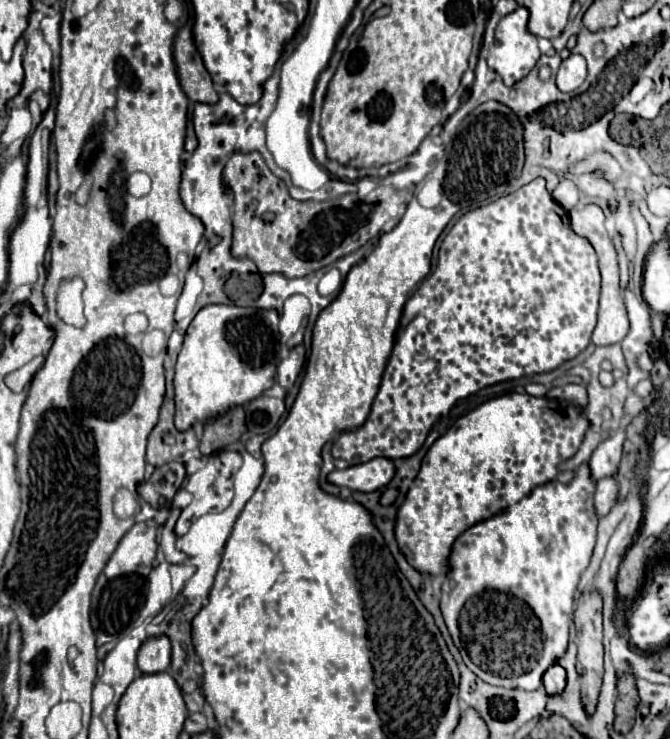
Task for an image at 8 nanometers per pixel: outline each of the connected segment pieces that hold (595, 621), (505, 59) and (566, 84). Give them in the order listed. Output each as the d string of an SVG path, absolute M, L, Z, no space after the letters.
M598 592L578 596L578 610L576 610L576 616L574 616L574 624L576 624L576 646L578 646L576 670L578 670L580 682L582 682L582 704L586 706L586 714L592 716L594 710L596 710L596 702L598 702L598 694L600 694L600 686L602 686L602 674L604 674L604 666L602 666L602 658L604 658L604 648L602 648L602 598L598 596Z
M518 6L514 12L506 14L498 26L496 26L496 42L490 46L490 56L488 56L488 66L504 80L506 86L516 84L522 80L538 62L540 50L538 50L538 38L528 32L528 16L530 12L524 6Z
M570 54L570 58L562 60L558 76L556 76L556 84L562 92L574 92L576 88L580 88L580 84L586 80L587 63L580 54Z

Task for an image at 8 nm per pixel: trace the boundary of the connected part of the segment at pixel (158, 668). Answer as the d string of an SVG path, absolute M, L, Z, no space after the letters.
M166 636L148 638L140 646L140 652L138 652L138 670L140 670L140 674L164 672L164 670L168 670L170 660L172 660L170 640Z

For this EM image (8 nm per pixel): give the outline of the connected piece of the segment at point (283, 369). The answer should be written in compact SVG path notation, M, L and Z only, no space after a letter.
M296 346L290 350L290 356L286 360L280 362L278 366L278 374L276 374L276 380L282 388L290 388L298 374L302 372L304 368L304 362L306 362L306 352L304 352L304 346Z

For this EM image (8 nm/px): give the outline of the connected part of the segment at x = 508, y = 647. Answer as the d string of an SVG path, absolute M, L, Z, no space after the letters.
M582 464L574 476L574 480L570 484L562 484L558 480L550 480L546 484L536 486L524 500L508 506L506 510L494 514L488 520L482 520L478 524L474 524L472 528L468 528L454 544L452 548L452 556L450 556L450 574L448 580L454 580L456 586L454 590L450 586L442 588L442 600L440 600L440 608L442 608L442 616L444 622L448 626L448 632L456 644L456 648L460 650L464 664L468 668L474 670L474 674L484 680L490 682L492 686L504 686L504 688L526 688L526 690L534 690L542 684L542 674L546 672L548 666L552 666L556 660L560 660L560 656L566 652L568 646L568 630L570 630L570 614L572 614L572 606L574 606L574 594L576 594L576 586L578 580L582 576L582 572L588 568L590 558L592 558L592 550L594 550L594 540L596 540L596 512L594 512L594 488L596 482L590 478L590 470L588 464Z

